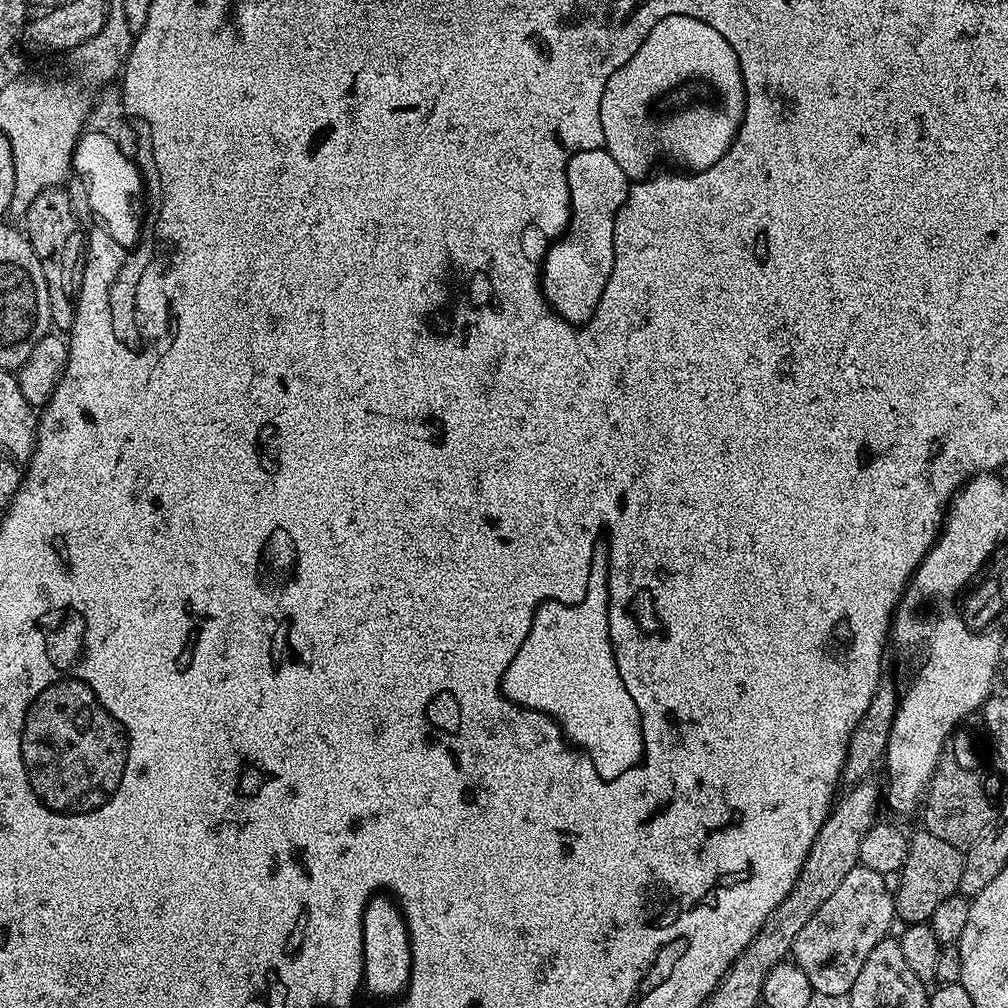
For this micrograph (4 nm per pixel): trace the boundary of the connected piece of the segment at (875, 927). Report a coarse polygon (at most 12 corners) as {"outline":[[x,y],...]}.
{"outline":[[857,866],[790,956],[817,997],[847,997],[891,932],[894,892]]}

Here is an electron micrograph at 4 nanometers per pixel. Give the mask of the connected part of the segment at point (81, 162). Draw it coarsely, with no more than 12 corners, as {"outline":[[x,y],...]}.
{"outline":[[81,133],[73,173],[109,241],[139,243],[139,167],[117,142]]}

